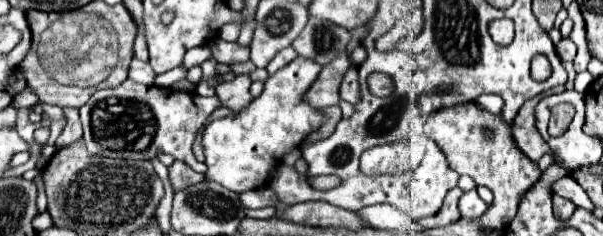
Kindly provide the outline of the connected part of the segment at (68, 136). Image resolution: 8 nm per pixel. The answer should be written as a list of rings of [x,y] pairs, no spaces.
[[[65,108],[63,112],[65,112],[65,118],[67,118],[67,126],[63,128],[61,136],[55,142],[57,150],[61,150],[61,148],[65,148],[65,146],[69,146],[69,144],[73,144],[73,142],[83,138],[81,122],[79,122],[79,112],[75,108]]]

